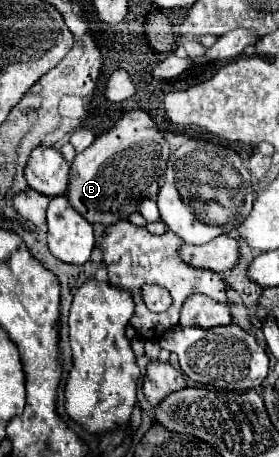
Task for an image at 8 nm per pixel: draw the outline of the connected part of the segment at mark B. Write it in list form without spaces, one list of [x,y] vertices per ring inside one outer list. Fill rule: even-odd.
[[[145,111],[125,113],[113,129],[103,133],[71,163],[69,203],[89,221],[113,225],[139,211],[143,199],[155,199],[171,155],[169,143]]]

